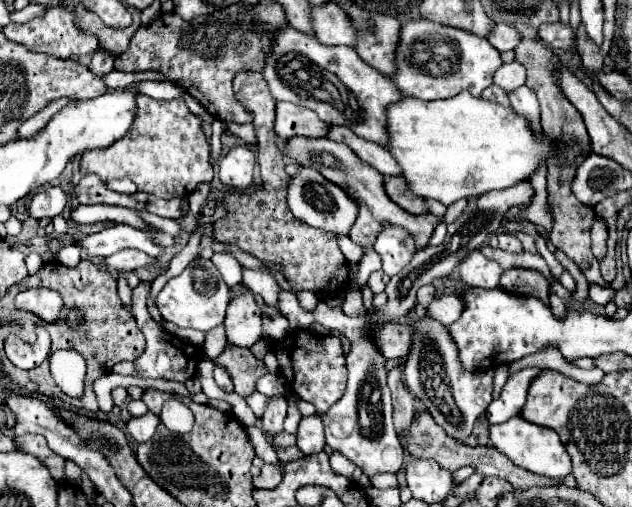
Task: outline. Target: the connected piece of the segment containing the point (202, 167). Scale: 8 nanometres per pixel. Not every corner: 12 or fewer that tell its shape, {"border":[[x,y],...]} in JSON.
{"border":[[137,94],[135,124],[79,170],[159,198],[213,180],[201,118]]}

